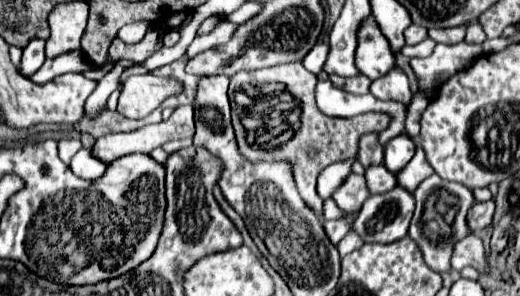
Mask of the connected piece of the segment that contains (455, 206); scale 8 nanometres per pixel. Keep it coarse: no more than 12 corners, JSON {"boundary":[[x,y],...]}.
{"boundary":[[433,174],[415,190],[409,236],[431,270],[449,272],[469,234],[467,186]]}

